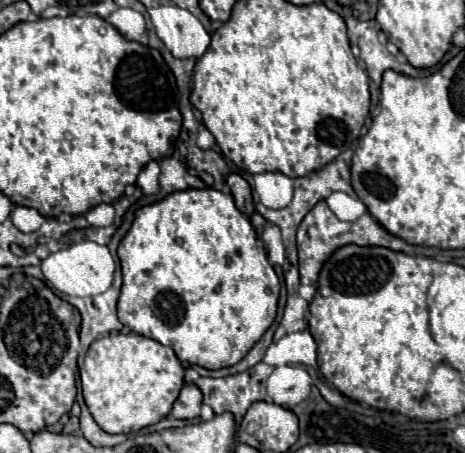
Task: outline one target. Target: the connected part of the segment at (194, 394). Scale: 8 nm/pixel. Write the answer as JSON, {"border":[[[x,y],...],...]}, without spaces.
{"border":[[[193,383],[191,385],[185,385],[181,389],[181,395],[175,401],[171,413],[177,419],[193,419],[201,411],[201,401],[203,401],[203,393],[199,391],[199,387],[193,385]]]}

